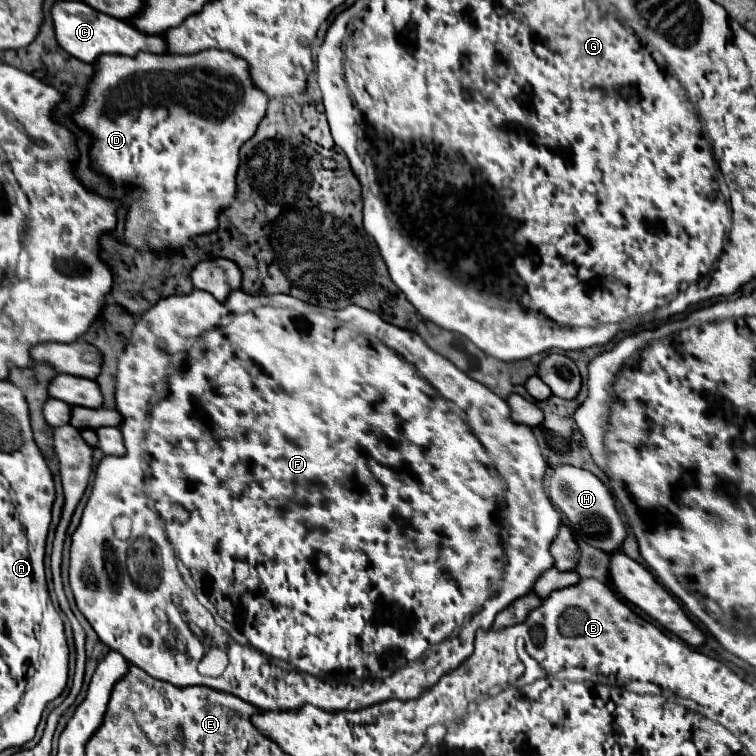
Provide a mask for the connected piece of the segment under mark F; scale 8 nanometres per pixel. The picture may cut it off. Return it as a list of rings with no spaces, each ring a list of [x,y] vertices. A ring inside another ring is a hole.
[[[194,289],[194,290],[193,290],[193,291],[192,291],[192,292],[191,292],[191,293],[190,293],[190,294],[188,294],[188,295],[187,295],[187,294],[185,294],[185,295],[181,295],[181,296],[179,296],[179,295],[175,295],[175,296],[171,296],[171,298],[161,298],[161,300],[159,300],[159,302],[157,302],[157,304],[155,304],[155,306],[153,306],[153,308],[149,308],[149,310],[147,310],[147,312],[145,312],[145,314],[143,314],[143,316],[141,316],[141,318],[139,318],[139,320],[137,320],[137,324],[135,324],[135,328],[133,328],[133,332],[131,332],[131,338],[129,338],[129,342],[127,342],[127,346],[125,346],[125,350],[123,350],[123,354],[121,354],[121,356],[119,356],[119,362],[117,362],[117,376],[115,376],[115,410],[117,410],[117,412],[119,412],[119,414],[121,414],[121,416],[123,416],[123,422],[121,422],[121,426],[119,426],[119,430],[120,430],[120,431],[121,431],[121,433],[122,433],[122,435],[123,435],[123,440],[124,440],[124,444],[125,444],[125,447],[126,447],[126,454],[123,454],[123,456],[105,456],[105,458],[103,458],[103,460],[101,460],[101,462],[99,462],[99,464],[97,464],[97,470],[95,470],[95,480],[93,480],[93,488],[91,488],[91,496],[89,496],[89,500],[87,500],[87,506],[85,506],[85,510],[83,510],[83,516],[81,516],[81,522],[79,522],[79,526],[77,526],[77,530],[75,530],[75,532],[73,532],[73,536],[71,536],[71,558],[69,558],[69,560],[71,560],[71,562],[69,562],[69,584],[71,584],[71,590],[73,590],[73,598],[75,598],[75,604],[77,604],[77,608],[79,608],[79,610],[81,610],[81,614],[83,614],[83,616],[85,616],[85,618],[87,618],[87,622],[89,622],[89,624],[91,624],[91,626],[93,626],[93,630],[95,630],[95,632],[97,632],[97,636],[99,636],[99,640],[101,640],[101,642],[103,642],[103,644],[107,644],[107,646],[109,646],[109,648],[111,648],[111,650],[115,650],[115,652],[119,652],[119,654],[121,654],[121,656],[123,656],[123,658],[125,658],[125,660],[129,660],[129,664],[133,664],[133,666],[139,666],[139,668],[141,668],[141,670],[145,670],[145,672],[147,672],[147,674],[149,674],[149,676],[153,676],[153,678],[157,678],[157,680],[165,680],[165,682],[171,682],[171,684],[173,684],[173,686],[181,686],[181,688],[187,688],[187,686],[207,686],[207,688],[213,688],[213,690],[221,690],[221,692],[227,692],[227,694],[233,694],[233,696],[237,696],[237,698],[241,698],[241,700],[245,700],[245,702],[249,702],[249,704],[253,704],[253,706],[257,706],[257,708],[263,708],[263,710],[275,710],[275,712],[285,712],[285,710],[299,710],[299,708],[303,708],[303,706],[305,706],[305,704],[311,704],[311,706],[315,706],[315,708],[321,708],[321,710],[325,710],[325,712],[333,712],[333,714],[335,714],[335,712],[341,712],[341,710],[351,710],[351,712],[353,712],[353,710],[361,710],[361,708],[369,708],[369,706],[373,706],[373,704],[379,704],[379,702],[385,702],[385,700],[393,700],[393,698],[397,698],[397,700],[413,700],[413,698],[419,698],[419,696],[421,696],[421,694],[423,694],[423,692],[427,692],[427,690],[429,690],[429,688],[431,688],[431,686],[435,686],[435,684],[437,684],[437,682],[439,682],[439,678],[441,678],[441,676],[445,676],[445,674],[449,674],[449,672],[453,672],[453,670],[455,670],[455,668],[457,668],[457,666],[459,666],[459,664],[463,664],[463,662],[465,662],[465,660],[467,660],[467,658],[469,658],[469,656],[471,656],[471,652],[473,652],[473,638],[475,638],[475,634],[477,634],[477,630],[489,630],[489,628],[491,628],[491,624],[493,624],[493,620],[495,620],[495,616],[497,616],[497,612],[501,612],[501,610],[503,610],[503,608],[507,608],[507,606],[509,606],[509,604],[511,604],[511,602],[513,602],[513,600],[517,600],[517,598],[521,598],[521,596],[523,596],[523,594],[527,594],[527,592],[529,592],[529,590],[531,590],[531,588],[533,588],[533,584],[535,584],[535,580],[537,580],[537,578],[539,578],[539,574],[543,574],[543,572],[545,572],[545,571],[546,571],[546,570],[549,570],[549,568],[551,568],[551,566],[553,566],[553,556],[551,556],[551,554],[549,554],[549,546],[551,546],[551,540],[553,540],[553,538],[555,538],[555,534],[557,534],[557,530],[559,530],[559,526],[561,526],[561,518],[559,518],[559,512],[557,512],[557,510],[555,510],[555,508],[553,508],[553,504],[551,504],[551,500],[549,500],[549,498],[547,498],[547,494],[545,494],[545,490],[543,490],[543,474],[545,474],[545,468],[547,468],[547,464],[545,464],[545,458],[543,458],[543,454],[541,454],[541,450],[539,450],[539,444],[537,444],[537,440],[535,440],[535,436],[533,436],[533,432],[531,432],[531,428],[529,428],[529,426],[523,426],[523,424],[515,424],[515,422],[511,422],[511,416],[509,416],[509,406],[507,406],[507,402],[505,402],[505,400],[501,400],[501,398],[499,398],[499,396],[497,396],[497,394],[493,394],[493,392],[491,392],[491,390],[489,390],[489,388],[487,388],[487,386],[483,386],[483,384],[481,384],[481,382],[477,382],[477,380],[473,380],[473,378],[469,378],[469,376],[467,376],[467,374],[465,374],[465,372],[461,372],[461,370],[459,370],[459,368],[457,368],[457,366],[455,366],[455,364],[451,364],[451,362],[449,362],[449,360],[447,360],[447,358],[443,358],[443,356],[441,356],[441,354],[437,354],[437,352],[433,352],[433,350],[431,350],[431,348],[429,348],[429,346],[427,346],[427,344],[425,344],[425,342],[423,342],[423,340],[421,340],[421,338],[419,338],[419,336],[417,336],[417,334],[415,334],[415,332],[411,332],[411,330],[403,330],[403,328],[397,328],[397,326],[393,326],[393,324],[389,324],[389,322],[383,322],[383,320],[381,320],[381,318],[379,318],[379,316],[377,316],[377,314],[373,314],[373,312],[369,312],[369,310],[365,310],[365,308],[361,308],[361,306],[355,306],[355,304],[351,304],[351,306],[347,306],[347,308],[343,308],[343,310],[337,310],[337,312],[335,312],[335,311],[336,311],[336,310],[331,310],[331,309],[329,309],[329,308],[325,308],[325,307],[322,307],[322,306],[319,306],[319,305],[313,305],[313,304],[309,304],[309,303],[306,303],[306,302],[303,302],[303,301],[301,301],[301,300],[299,300],[299,299],[297,299],[297,298],[295,298],[295,297],[292,297],[292,296],[291,296],[291,295],[287,295],[287,294],[273,294],[273,295],[267,295],[267,296],[263,296],[263,295],[250,295],[250,294],[247,294],[247,293],[245,293],[245,292],[243,292],[243,290],[241,290],[241,289],[239,289],[239,290],[234,290],[234,291],[233,291],[233,294],[231,294],[231,298],[229,298],[229,300],[227,300],[227,302],[223,302],[223,303],[221,303],[221,302],[219,302],[219,301],[217,301],[217,300],[216,300],[216,299],[215,299],[215,298],[213,298],[213,296],[211,296],[211,294],[209,294],[209,293],[208,293],[208,292],[205,292],[205,291],[202,291],[202,290],[198,290],[198,289]],[[203,500],[207,500],[207,516],[203,516],[203,512],[201,512],[201,502],[203,502]],[[123,514],[125,514],[125,516],[129,516],[129,518],[131,518],[131,520],[133,520],[133,528],[131,528],[131,538],[127,538],[127,540],[119,540],[119,538],[117,538],[117,536],[115,536],[115,534],[113,534],[113,526],[111,526],[111,524],[113,524],[113,518],[117,518],[117,516],[123,516]],[[167,538],[168,538],[168,540],[169,540],[169,542],[171,542],[171,546],[173,546],[173,550],[175,550],[175,554],[177,554],[177,556],[179,556],[179,560],[181,560],[181,562],[183,562],[183,564],[185,564],[185,568],[187,568],[187,570],[189,570],[189,572],[191,572],[191,578],[193,578],[193,582],[195,582],[195,586],[197,586],[197,588],[199,588],[199,590],[205,590],[205,586],[207,586],[207,598],[209,598],[209,602],[211,602],[211,604],[213,604],[213,606],[215,606],[215,608],[217,608],[217,614],[219,614],[219,616],[223,616],[223,618],[225,618],[225,620],[227,620],[227,622],[231,622],[231,624],[233,624],[233,626],[235,626],[235,628],[237,628],[237,630],[239,630],[239,632],[241,632],[241,634],[243,634],[243,636],[245,636],[245,638],[247,638],[247,642],[249,642],[249,646],[251,646],[251,648],[249,648],[249,646],[247,646],[247,654],[239,654],[239,658],[247,658],[247,662],[235,662],[235,666],[227,666],[227,668],[225,668],[225,672],[223,672],[223,674],[221,674],[221,676],[219,676],[219,678],[209,678],[209,676],[201,676],[201,674],[199,674],[199,672],[197,672],[197,662],[193,662],[193,660],[191,660],[191,658],[189,658],[189,656],[187,656],[187,654],[181,654],[181,652],[179,652],[179,650],[177,650],[177,646],[175,646],[175,636],[173,636],[173,632],[171,632],[171,630],[169,630],[169,624],[167,624],[167,614],[165,614],[165,610],[167,610],[167,604],[169,604],[169,602],[171,602],[171,598],[173,598],[173,584],[175,584],[175,580],[177,580],[177,576],[179,576],[179,572],[177,572],[177,564],[175,564],[175,558],[173,558],[173,550],[171,550],[171,546],[169,546],[169,542],[167,542]],[[395,656],[401,656],[401,658],[405,658],[405,666],[403,666],[403,668],[397,668],[397,670],[395,670],[395,672],[393,672],[393,674],[391,674],[391,676],[387,676],[387,678],[383,678],[383,680],[381,680],[381,678],[375,678],[375,674],[379,674],[379,672],[381,672],[381,670],[383,670],[383,666],[385,666],[385,660],[391,660],[391,658],[395,658]]]

